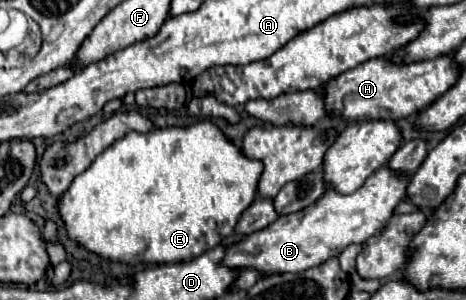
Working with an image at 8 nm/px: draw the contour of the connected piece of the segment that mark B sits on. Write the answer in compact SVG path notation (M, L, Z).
M379 168L353 194L337 194L335 190L325 190L315 204L295 214L279 216L267 228L239 238L235 244L227 246L221 264L233 270L247 268L261 274L303 272L331 256L339 256L345 246L363 244L367 236L379 232L379 224L383 224L383 220L393 214L393 208L405 198L405 192L407 180L395 180L387 168Z

